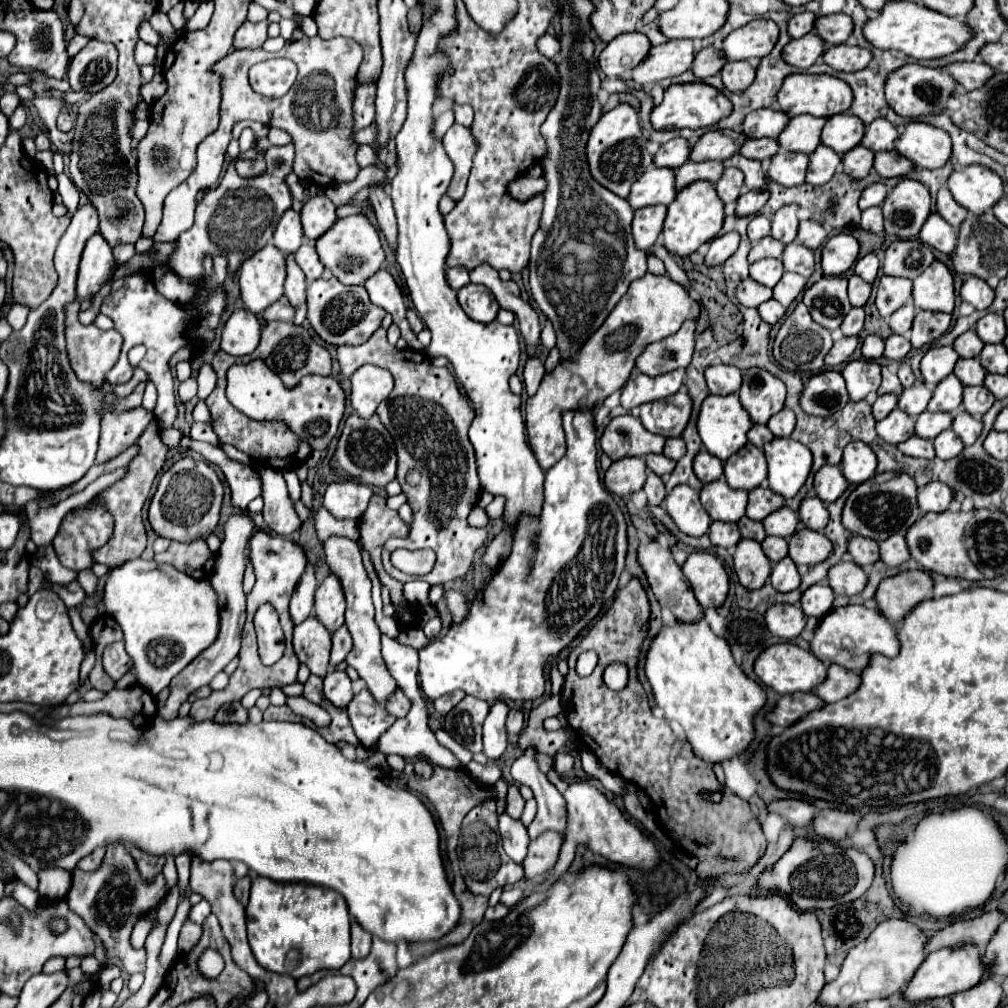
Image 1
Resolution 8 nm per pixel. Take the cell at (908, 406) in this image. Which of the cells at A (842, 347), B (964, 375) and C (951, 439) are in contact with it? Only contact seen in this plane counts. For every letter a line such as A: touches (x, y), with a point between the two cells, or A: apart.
A: apart
B: apart
C: apart

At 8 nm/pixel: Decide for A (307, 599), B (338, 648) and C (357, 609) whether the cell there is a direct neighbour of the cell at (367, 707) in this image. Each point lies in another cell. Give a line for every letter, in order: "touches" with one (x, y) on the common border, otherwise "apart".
A: apart
B: apart
C: touches (372, 697)

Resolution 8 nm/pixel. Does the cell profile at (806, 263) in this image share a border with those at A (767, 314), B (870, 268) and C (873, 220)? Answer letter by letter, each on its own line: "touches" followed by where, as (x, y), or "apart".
A: apart
B: apart
C: apart

